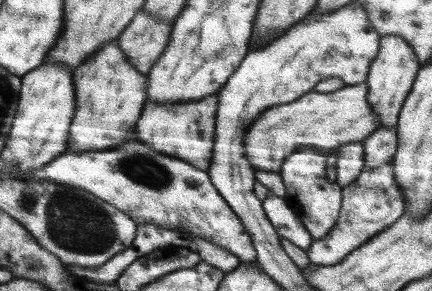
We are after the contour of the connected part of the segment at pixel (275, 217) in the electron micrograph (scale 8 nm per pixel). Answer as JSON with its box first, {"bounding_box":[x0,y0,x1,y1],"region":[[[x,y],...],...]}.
{"bounding_box":[263,194,313,250],"region":[[[269,194],[263,202],[263,209],[280,237],[290,240],[305,250],[310,248],[313,238],[304,228],[296,212],[286,204],[282,197]]]}

